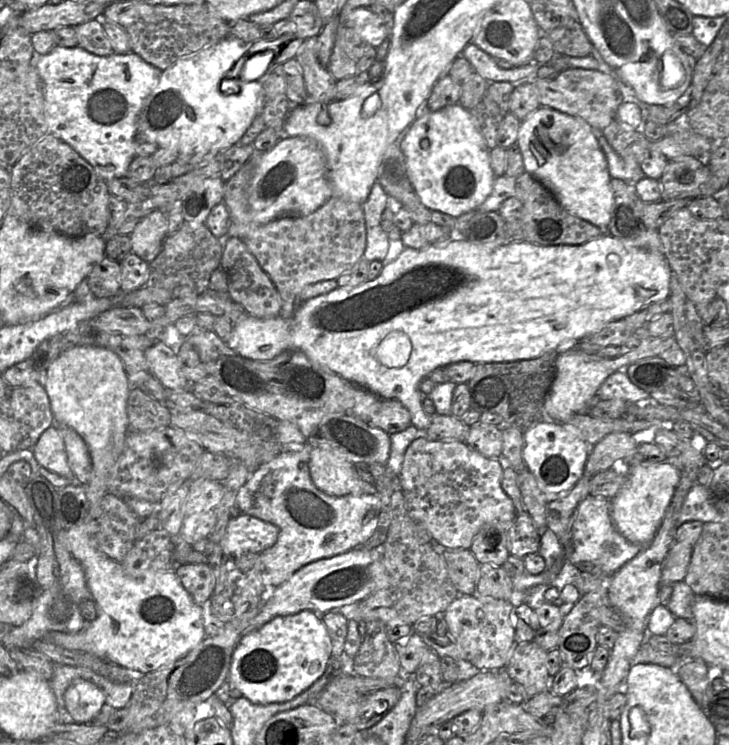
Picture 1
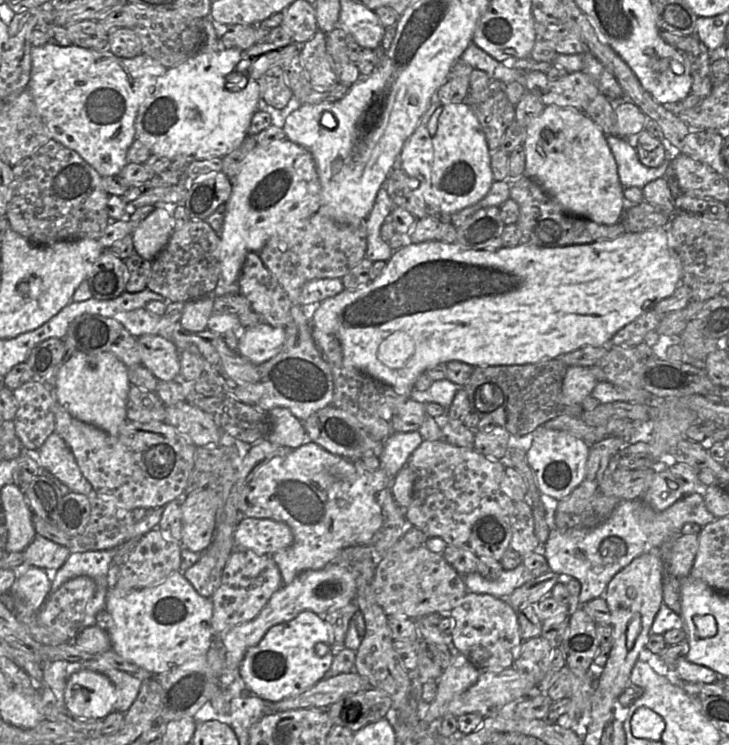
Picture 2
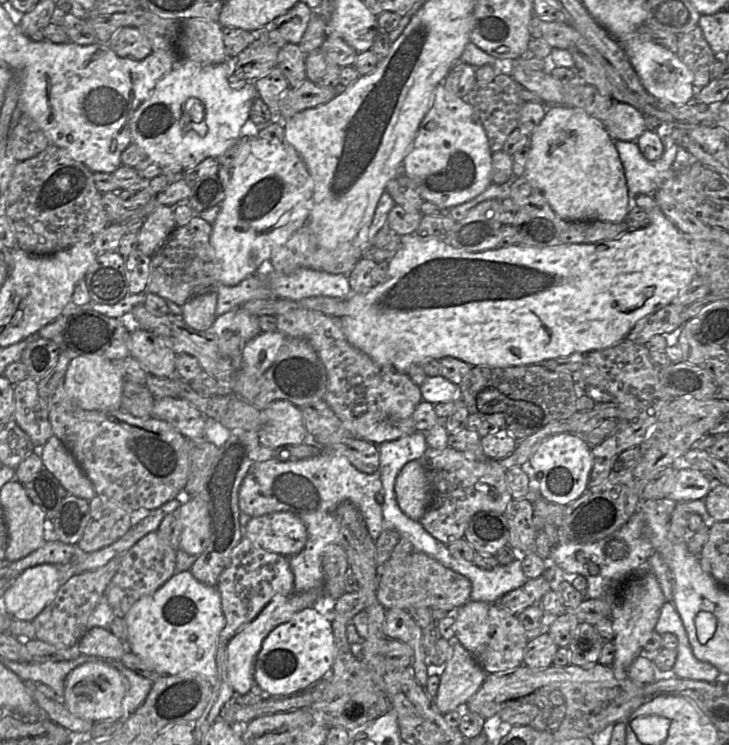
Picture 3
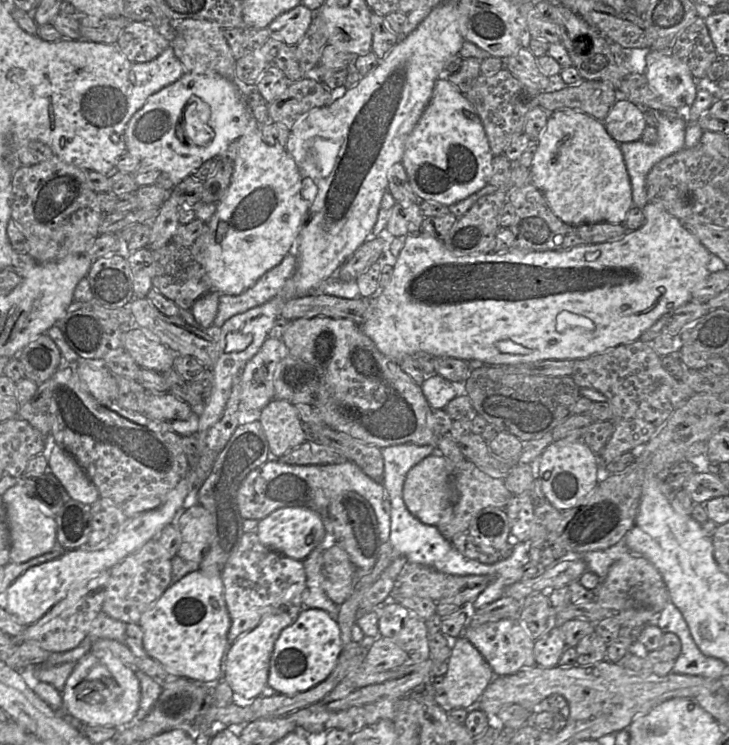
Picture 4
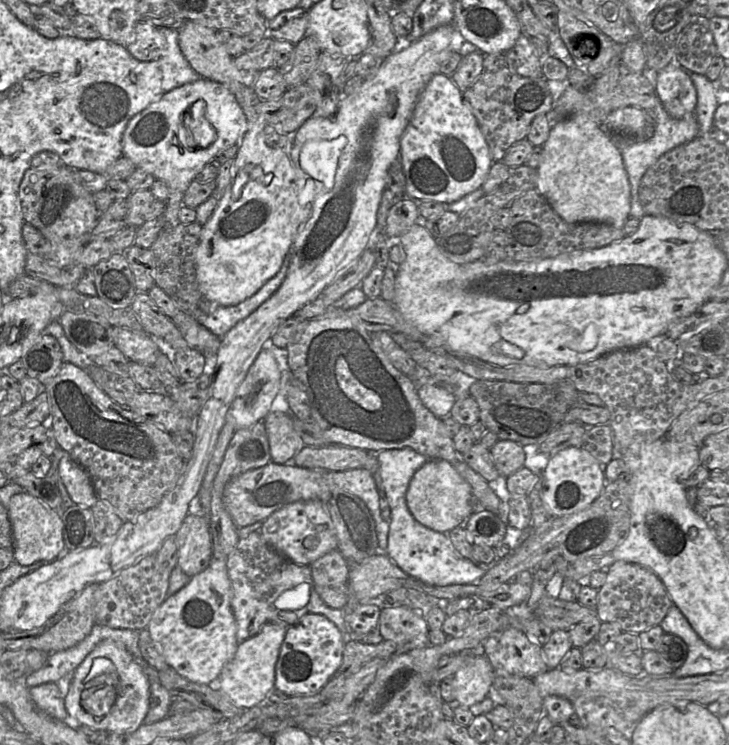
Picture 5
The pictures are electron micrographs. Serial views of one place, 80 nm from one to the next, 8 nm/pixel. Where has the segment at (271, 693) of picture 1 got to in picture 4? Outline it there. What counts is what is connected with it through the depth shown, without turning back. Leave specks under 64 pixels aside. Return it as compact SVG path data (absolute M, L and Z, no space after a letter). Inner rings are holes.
M303 608L296 620L282 630L270 657L267 685L277 694L294 695L324 681L334 670L342 652L337 621L327 612Z

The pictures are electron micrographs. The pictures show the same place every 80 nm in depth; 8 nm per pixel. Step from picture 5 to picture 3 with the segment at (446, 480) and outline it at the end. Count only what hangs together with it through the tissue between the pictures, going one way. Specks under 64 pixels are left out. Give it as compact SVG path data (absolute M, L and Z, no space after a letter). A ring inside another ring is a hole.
M421 460L408 462L395 481L396 500L408 517L419 521L432 502L432 487L428 472Z

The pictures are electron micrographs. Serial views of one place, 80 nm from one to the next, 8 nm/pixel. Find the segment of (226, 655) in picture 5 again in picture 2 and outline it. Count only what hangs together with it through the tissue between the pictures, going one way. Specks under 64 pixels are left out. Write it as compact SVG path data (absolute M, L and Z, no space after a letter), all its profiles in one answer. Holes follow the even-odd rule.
M179 570L153 587L128 593L109 588L105 610L112 617L112 625L106 630L112 650L151 673L167 672L203 657L212 645L212 600L199 595Z

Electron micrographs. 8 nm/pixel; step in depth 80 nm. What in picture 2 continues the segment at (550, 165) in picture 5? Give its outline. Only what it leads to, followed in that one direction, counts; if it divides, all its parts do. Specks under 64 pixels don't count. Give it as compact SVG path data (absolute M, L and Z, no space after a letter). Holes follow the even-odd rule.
M555 105L545 106L542 113L526 126L522 144L525 151L524 175L535 181L566 213L585 218L597 224L614 225L625 213L624 187L606 135L583 112Z

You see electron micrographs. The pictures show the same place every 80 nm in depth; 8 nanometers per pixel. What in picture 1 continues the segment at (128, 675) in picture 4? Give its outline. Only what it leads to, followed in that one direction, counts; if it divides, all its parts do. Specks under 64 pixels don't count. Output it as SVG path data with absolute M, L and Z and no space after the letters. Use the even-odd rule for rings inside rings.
M78 678L66 689L64 700L73 721L86 724L100 712L105 704L106 695L96 684Z

